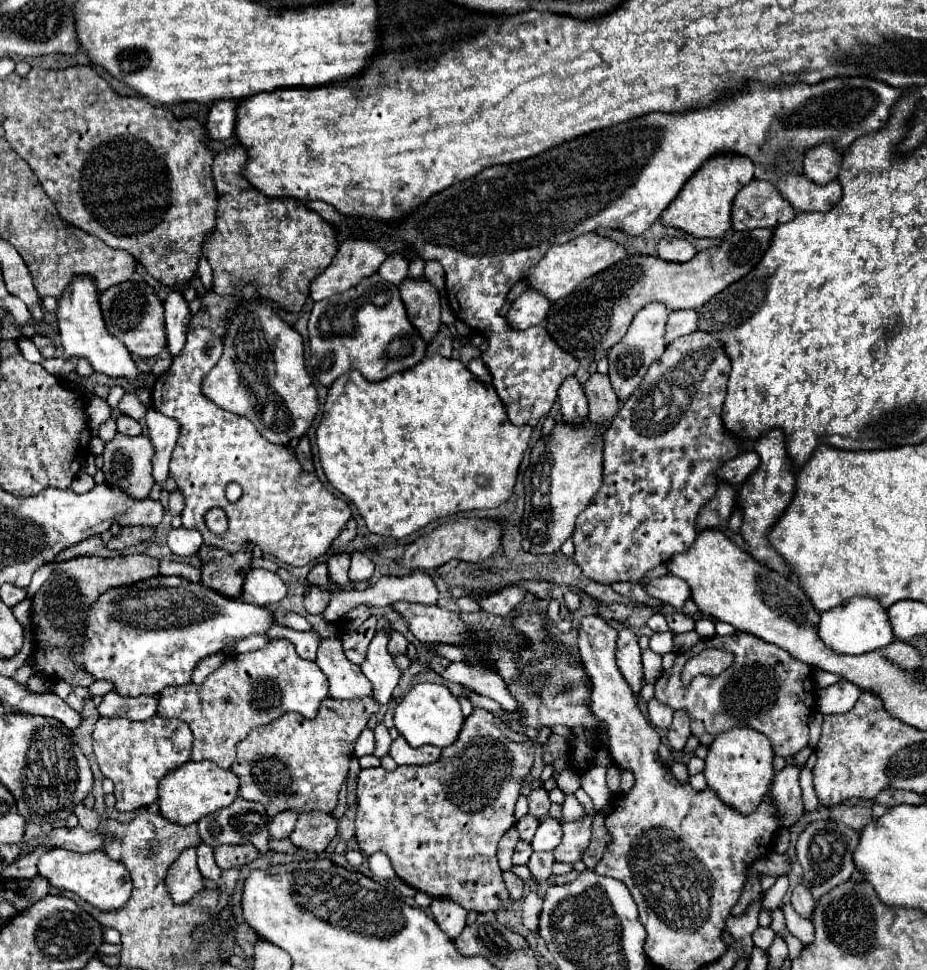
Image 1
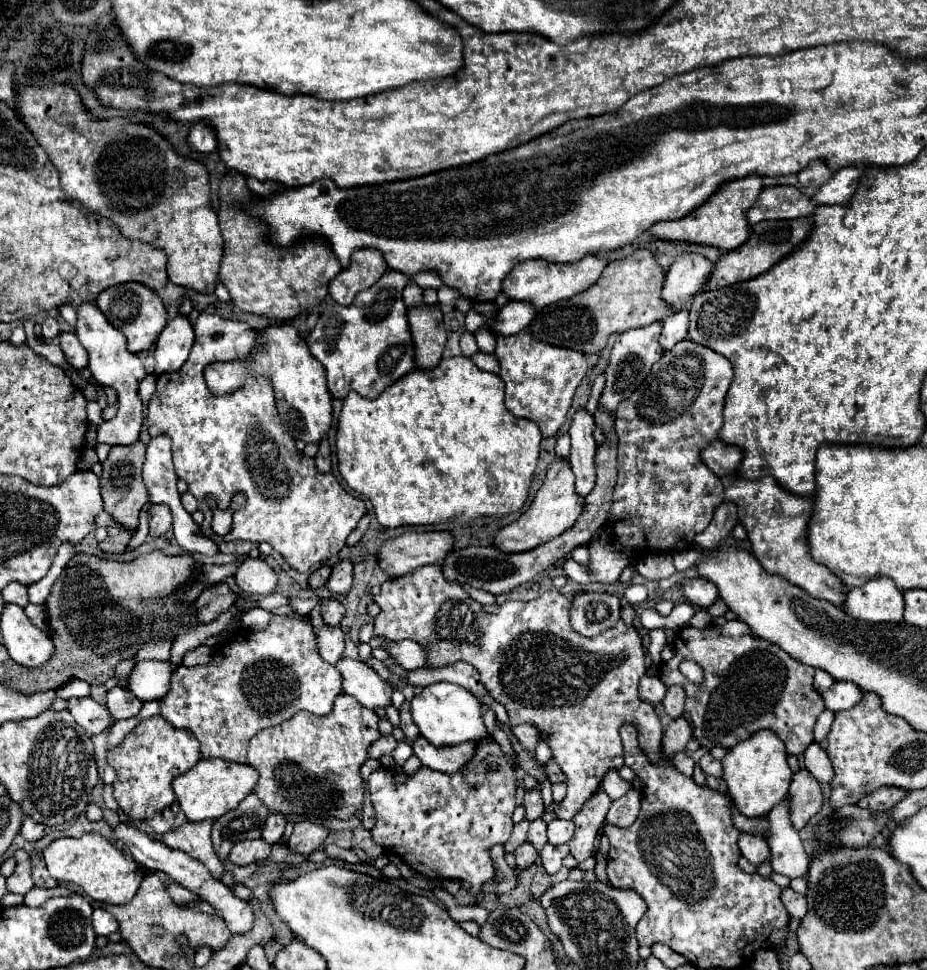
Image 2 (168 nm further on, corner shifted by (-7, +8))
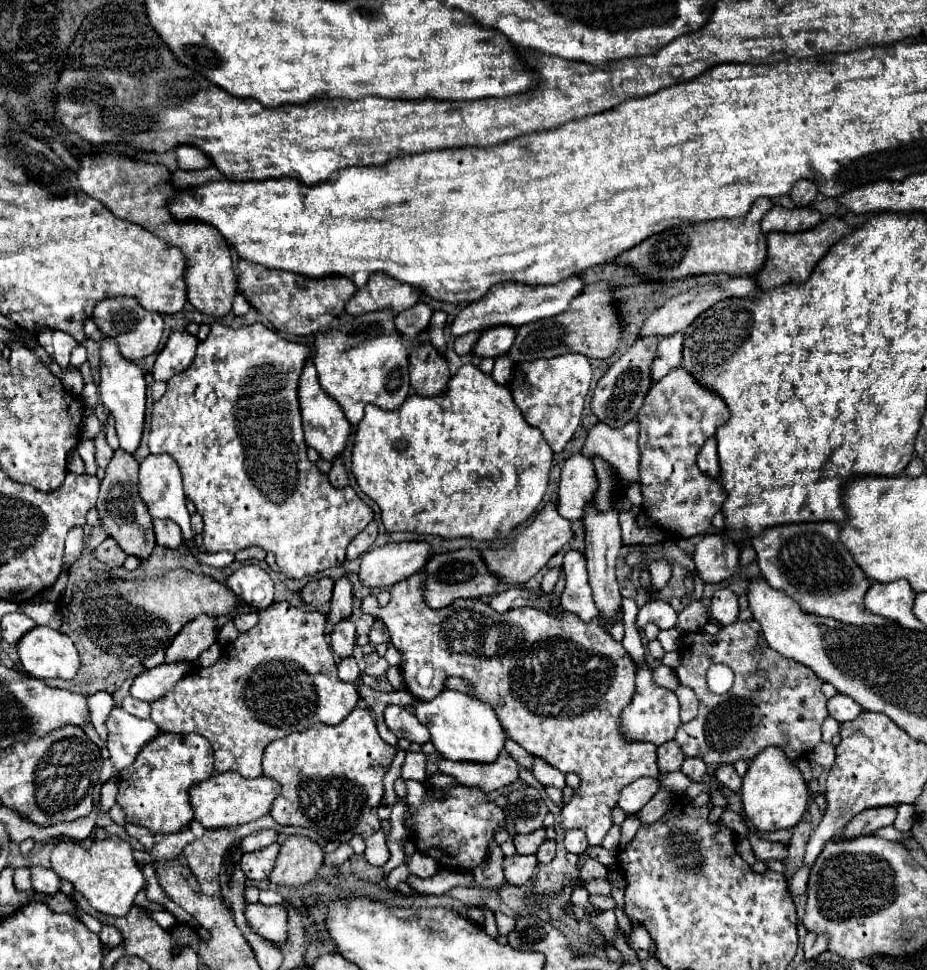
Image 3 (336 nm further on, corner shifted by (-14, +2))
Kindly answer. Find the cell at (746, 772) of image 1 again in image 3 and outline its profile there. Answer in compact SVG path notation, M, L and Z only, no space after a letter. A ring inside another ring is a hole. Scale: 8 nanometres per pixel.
M763 749L751 763L749 771L743 777L741 801L749 821L757 831L777 831L777 829L793 829L809 809L809 791L799 769L785 757L781 749Z

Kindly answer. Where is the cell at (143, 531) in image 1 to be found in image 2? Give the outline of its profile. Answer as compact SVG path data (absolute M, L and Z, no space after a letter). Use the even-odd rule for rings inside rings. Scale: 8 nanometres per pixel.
M112 525L112 527L108 527L108 537L100 543L100 549L108 551L108 553L122 553L122 551L126 551L134 533L136 531L124 531L120 525Z

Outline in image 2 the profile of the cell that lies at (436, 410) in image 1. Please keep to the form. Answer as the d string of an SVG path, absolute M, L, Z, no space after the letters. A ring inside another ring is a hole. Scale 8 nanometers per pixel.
M448 357L442 359L434 369L412 369L408 375L400 377L396 383L388 385L376 399L368 399L358 395L356 391L346 395L342 401L342 411L338 415L338 431L336 431L336 457L338 457L338 469L344 481L348 483L350 489L356 493L368 495L368 499L374 505L376 519L382 527L400 527L400 525L434 525L434 523L446 523L446 521L456 521L456 523L466 523L470 519L476 519L480 515L508 515L518 511L530 491L530 481L532 473L536 469L538 453L540 453L540 429L536 423L530 419L518 419L514 417L506 405L504 405L504 381L488 371L482 371L474 365L472 359L468 357Z

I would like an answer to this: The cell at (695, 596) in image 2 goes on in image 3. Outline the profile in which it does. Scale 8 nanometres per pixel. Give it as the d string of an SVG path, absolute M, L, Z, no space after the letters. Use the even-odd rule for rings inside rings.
M719 589L711 601L711 617L721 625L731 625L739 619L739 601L731 589Z

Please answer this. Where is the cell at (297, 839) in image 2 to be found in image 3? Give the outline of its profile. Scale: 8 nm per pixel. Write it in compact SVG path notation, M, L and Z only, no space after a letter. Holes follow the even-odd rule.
M287 837L281 845L275 869L269 875L269 881L283 887L301 887L309 883L319 867L323 865L323 849L305 837Z

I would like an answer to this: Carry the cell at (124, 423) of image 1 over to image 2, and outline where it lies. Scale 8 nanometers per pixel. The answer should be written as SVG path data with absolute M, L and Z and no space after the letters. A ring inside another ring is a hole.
M82 303L80 307L76 307L76 315L78 315L76 337L78 337L80 345L90 355L88 367L90 367L94 379L100 385L110 385L110 387L114 387L118 391L118 413L116 413L114 419L102 423L98 427L96 445L100 445L100 443L108 443L108 445L130 445L130 443L136 443L138 437L140 437L142 421L144 421L142 403L138 399L138 385L148 373L146 373L142 361L134 353L128 351L124 335L108 323L108 319L96 307L96 303Z

